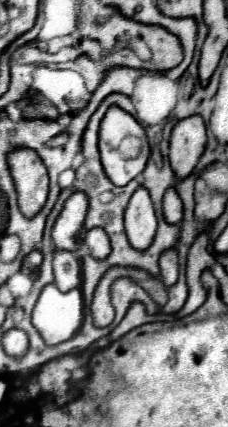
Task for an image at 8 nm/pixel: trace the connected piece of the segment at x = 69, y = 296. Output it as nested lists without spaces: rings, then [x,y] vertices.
[[[48,284],[34,306],[32,324],[48,346],[70,340],[82,324],[82,292],[78,288],[60,292]]]

